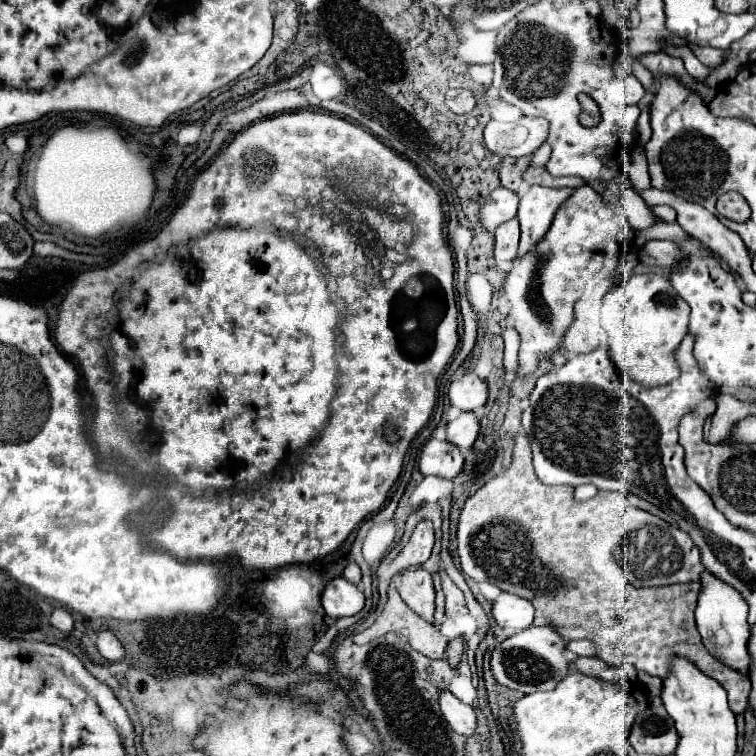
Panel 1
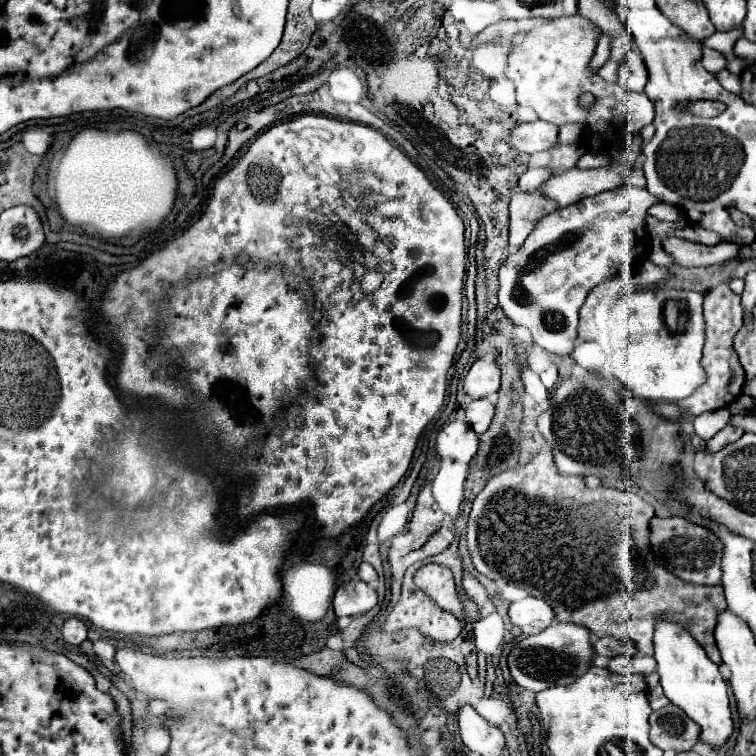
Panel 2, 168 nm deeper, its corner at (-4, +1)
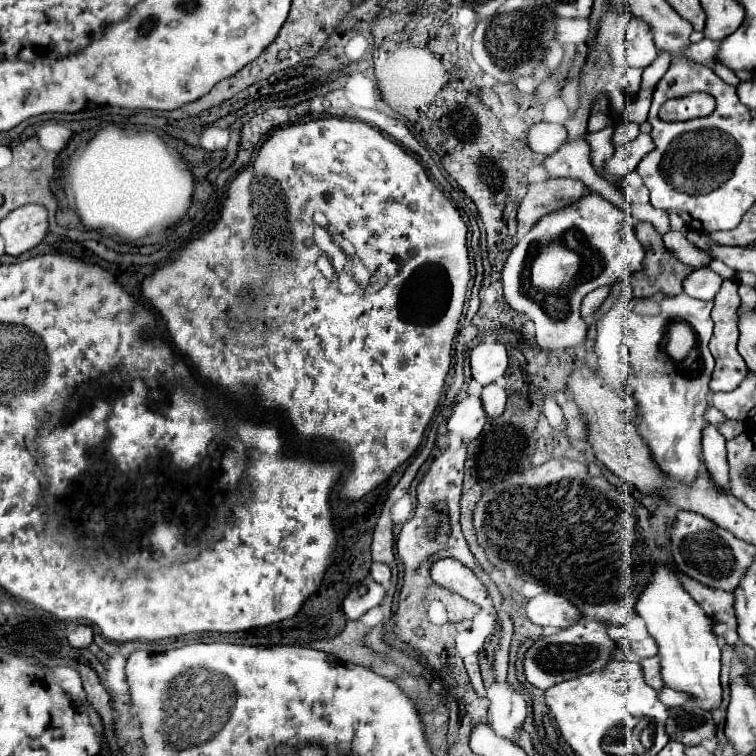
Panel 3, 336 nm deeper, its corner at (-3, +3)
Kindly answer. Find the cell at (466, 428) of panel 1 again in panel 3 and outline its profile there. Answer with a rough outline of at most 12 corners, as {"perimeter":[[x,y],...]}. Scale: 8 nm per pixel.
{"perimeter":[[501,385],[483,387],[481,401],[487,417],[503,413],[507,393]]}

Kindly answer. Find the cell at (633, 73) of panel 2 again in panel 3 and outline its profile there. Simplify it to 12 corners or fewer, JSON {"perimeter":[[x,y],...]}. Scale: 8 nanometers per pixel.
{"perimeter":[[635,17],[627,27],[627,65],[645,69],[657,57],[649,27]]}

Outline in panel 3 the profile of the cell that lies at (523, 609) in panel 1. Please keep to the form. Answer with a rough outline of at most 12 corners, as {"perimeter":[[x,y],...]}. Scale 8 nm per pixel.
{"perimeter":[[541,593],[525,615],[535,625],[571,627],[579,609],[565,597]]}

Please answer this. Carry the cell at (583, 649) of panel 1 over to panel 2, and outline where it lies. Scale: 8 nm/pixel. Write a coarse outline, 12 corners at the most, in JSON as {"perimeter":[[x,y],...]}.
{"perimeter":[[614,637],[594,641],[596,655],[636,655],[634,641]]}

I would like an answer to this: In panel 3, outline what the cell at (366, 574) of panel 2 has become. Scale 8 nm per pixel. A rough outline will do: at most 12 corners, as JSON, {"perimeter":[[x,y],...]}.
{"perimeter":[[383,563],[371,565],[371,577],[377,583],[391,579],[391,569]]}

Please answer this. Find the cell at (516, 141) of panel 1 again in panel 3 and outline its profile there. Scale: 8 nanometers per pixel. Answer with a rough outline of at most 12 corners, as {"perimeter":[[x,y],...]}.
{"perimeter":[[535,123],[527,145],[541,155],[555,153],[567,139],[559,123]]}

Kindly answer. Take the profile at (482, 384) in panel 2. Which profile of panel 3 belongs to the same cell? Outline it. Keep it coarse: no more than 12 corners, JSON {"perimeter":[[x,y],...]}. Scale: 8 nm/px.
{"perimeter":[[503,343],[471,351],[471,375],[485,387],[505,375]]}

